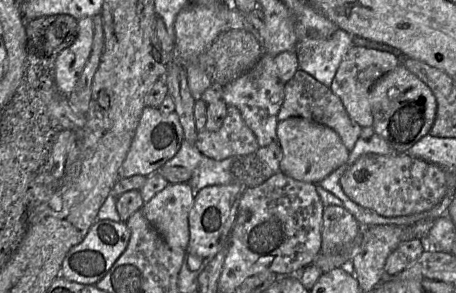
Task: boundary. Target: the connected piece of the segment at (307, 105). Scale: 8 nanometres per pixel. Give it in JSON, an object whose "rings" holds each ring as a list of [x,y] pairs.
{"rings":[[[298,69],[285,84],[284,100],[278,113],[278,121],[290,117],[302,117],[333,129],[349,152],[353,150],[363,131],[363,127],[350,118],[341,99],[328,86],[301,69]]]}

